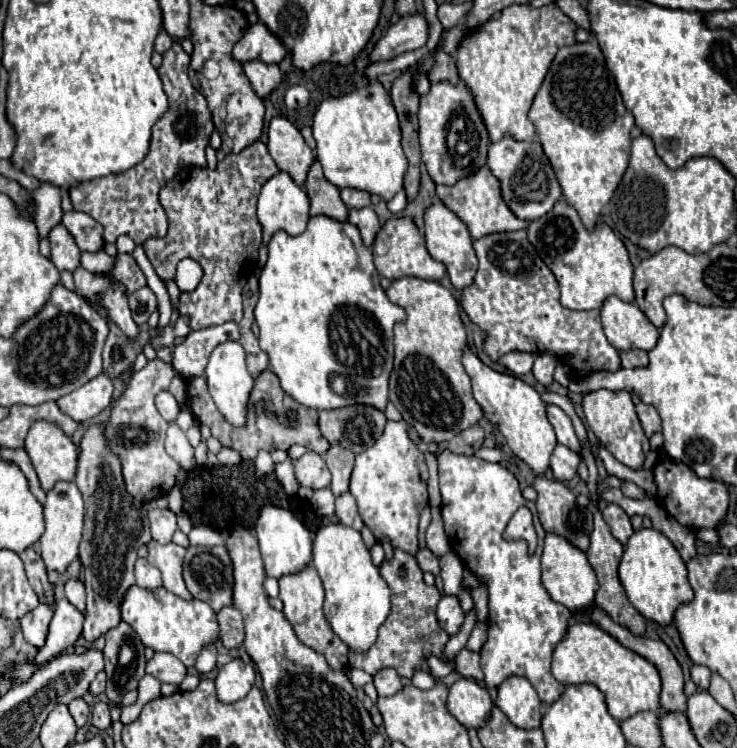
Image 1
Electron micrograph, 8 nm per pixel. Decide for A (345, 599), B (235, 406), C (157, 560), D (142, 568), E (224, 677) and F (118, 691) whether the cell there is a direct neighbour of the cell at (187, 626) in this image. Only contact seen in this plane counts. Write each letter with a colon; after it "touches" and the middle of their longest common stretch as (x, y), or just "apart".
A: apart
B: apart
C: touches (175, 593)
D: touches (146, 587)
E: apart
F: touches (135, 632)

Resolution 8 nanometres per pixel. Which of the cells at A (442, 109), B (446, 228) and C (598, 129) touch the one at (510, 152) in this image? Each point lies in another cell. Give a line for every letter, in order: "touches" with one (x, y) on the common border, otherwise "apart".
A: touches (487, 153)
B: apart
C: touches (551, 167)

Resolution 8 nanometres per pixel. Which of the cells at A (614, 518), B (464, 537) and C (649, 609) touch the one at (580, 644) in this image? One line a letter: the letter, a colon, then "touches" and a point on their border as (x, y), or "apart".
A: apart
B: touches (552, 655)
C: apart

